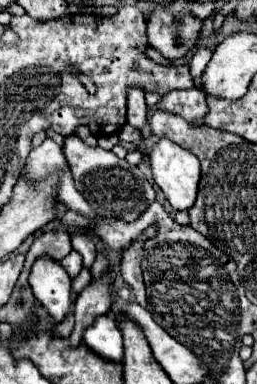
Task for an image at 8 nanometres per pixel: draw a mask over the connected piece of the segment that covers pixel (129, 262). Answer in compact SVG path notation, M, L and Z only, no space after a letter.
M136 241L132 247L128 247L128 249L122 253L120 277L122 277L122 279L124 279L124 283L132 289L134 299L136 299L142 307L146 307L148 304L148 298L146 291L144 291L142 269L140 269L140 259L142 259L140 247L142 247L142 243L140 243L140 241Z

